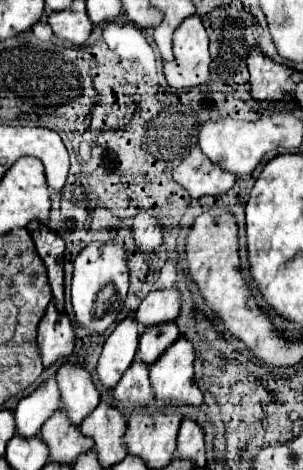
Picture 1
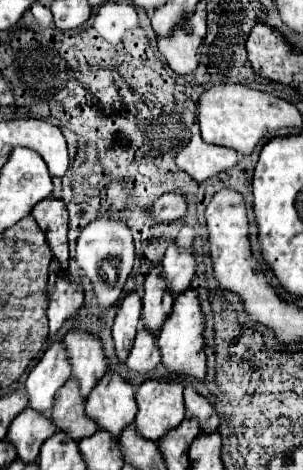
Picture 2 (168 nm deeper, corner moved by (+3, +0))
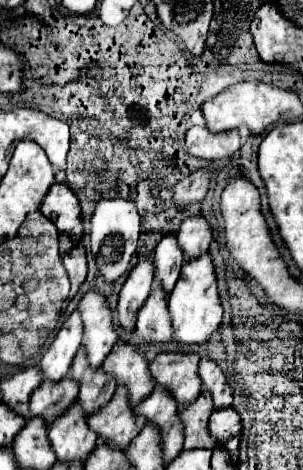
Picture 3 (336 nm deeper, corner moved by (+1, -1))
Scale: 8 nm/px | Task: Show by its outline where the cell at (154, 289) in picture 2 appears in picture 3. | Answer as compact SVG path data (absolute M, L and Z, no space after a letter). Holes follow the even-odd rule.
M169 233L159 241L159 245L155 247L153 261L155 261L155 285L161 285L167 293L171 293L185 261L183 251L179 251L175 233Z

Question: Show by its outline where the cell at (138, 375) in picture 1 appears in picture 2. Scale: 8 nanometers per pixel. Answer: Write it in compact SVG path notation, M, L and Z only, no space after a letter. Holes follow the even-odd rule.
M141 328L137 332L133 350L131 350L131 354L125 362L129 372L139 372L139 374L141 372L145 372L145 374L153 372L157 368L159 360L161 360L161 354L159 354L159 348L157 348L157 338L149 330Z

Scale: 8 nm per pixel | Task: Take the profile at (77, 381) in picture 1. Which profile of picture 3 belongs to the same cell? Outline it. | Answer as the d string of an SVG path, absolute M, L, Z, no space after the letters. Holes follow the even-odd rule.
M87 291L79 303L79 311L83 317L83 349L87 351L89 363L93 369L101 367L103 359L109 355L117 341L111 307L99 291Z

